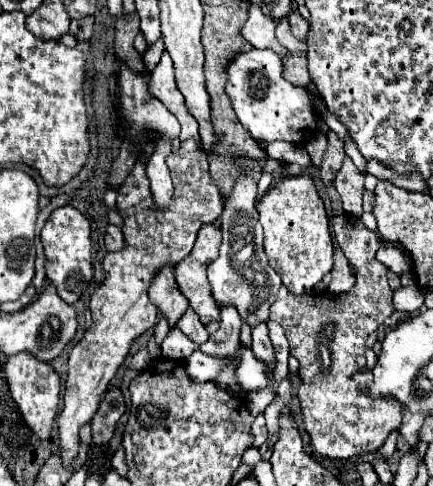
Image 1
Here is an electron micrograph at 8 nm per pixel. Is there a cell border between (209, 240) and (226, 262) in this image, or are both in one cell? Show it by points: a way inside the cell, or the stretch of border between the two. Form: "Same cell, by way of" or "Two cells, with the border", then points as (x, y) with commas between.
Two cells, with the border (217, 222), (222, 231), (222, 243), (219, 249), (219, 256), (207, 269), (207, 277), (213, 297), (220, 306)

